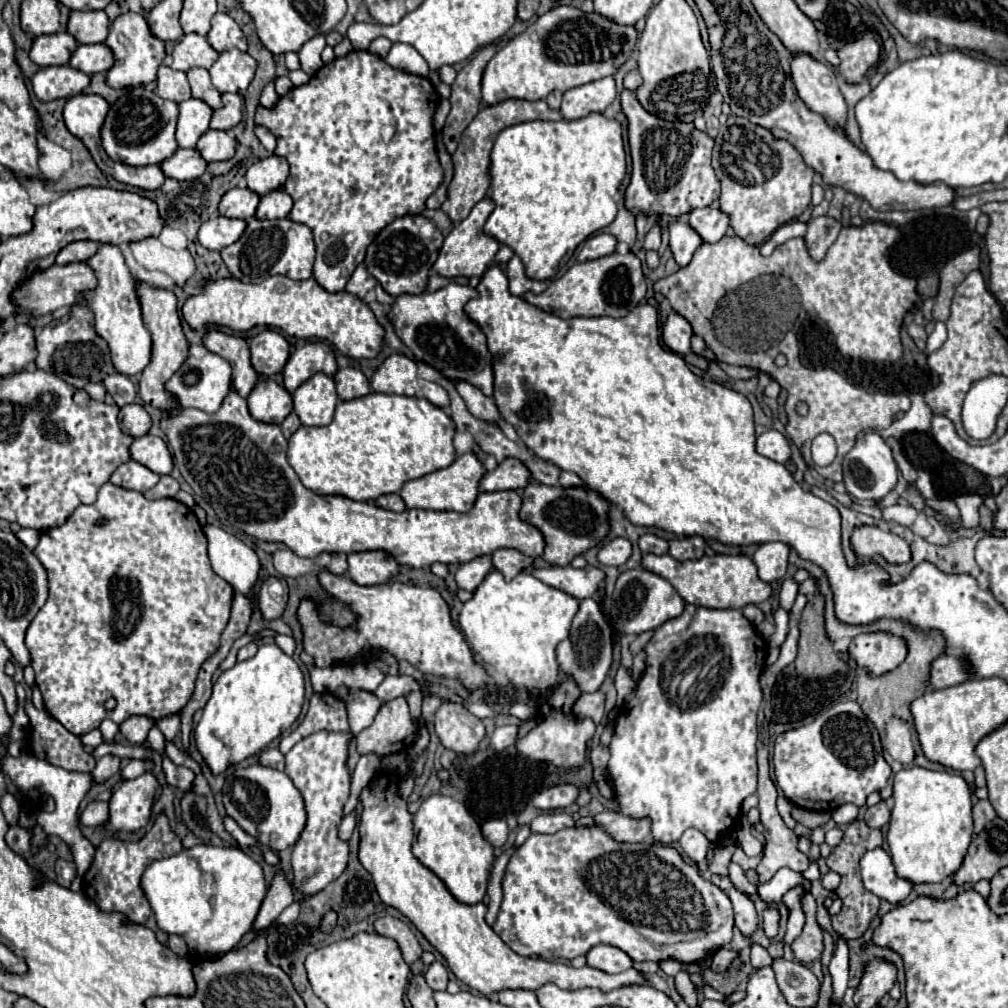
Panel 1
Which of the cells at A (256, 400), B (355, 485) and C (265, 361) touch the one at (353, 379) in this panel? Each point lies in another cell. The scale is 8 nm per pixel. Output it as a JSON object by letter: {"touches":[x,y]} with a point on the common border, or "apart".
{"A":"apart","B":{"touches":[355,398]},"C":"apart"}

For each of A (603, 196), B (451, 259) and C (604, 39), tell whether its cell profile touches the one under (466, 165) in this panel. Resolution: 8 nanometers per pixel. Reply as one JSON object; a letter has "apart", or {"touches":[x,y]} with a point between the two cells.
{"A":{"touches":[497,136]},"B":{"touches":[471,209]},"C":{"touches":[514,98]}}

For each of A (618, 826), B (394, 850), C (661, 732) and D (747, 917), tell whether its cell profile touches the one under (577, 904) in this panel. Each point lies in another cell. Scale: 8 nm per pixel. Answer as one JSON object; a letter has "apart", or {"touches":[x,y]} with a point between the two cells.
{"A":{"touches":[620,841]},"B":{"touches":[522,954]},"C":{"touches":[661,842]},"D":{"touches":[727,896]}}

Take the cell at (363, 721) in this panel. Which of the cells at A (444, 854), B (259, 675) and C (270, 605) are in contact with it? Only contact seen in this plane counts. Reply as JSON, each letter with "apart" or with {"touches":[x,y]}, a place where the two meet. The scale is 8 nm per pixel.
{"A":"apart","B":"apart","C":"apart"}

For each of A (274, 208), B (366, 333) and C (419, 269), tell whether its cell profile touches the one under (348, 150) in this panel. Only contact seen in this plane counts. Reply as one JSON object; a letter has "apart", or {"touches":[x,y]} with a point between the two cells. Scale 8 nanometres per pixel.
{"A":{"touches":[291,200]},"B":{"touches":[325,288]},"C":{"touches":[383,228]}}

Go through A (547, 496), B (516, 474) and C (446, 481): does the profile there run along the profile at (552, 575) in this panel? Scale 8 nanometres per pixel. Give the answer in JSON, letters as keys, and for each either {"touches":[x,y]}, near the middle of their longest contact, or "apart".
{"A":{"touches":[559,565]},"B":"apart","C":"apart"}

